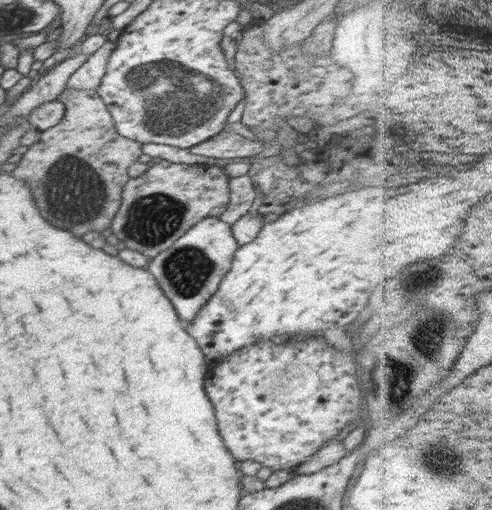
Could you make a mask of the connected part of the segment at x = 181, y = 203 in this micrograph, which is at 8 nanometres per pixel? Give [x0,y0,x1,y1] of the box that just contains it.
[110,160,230,258]

